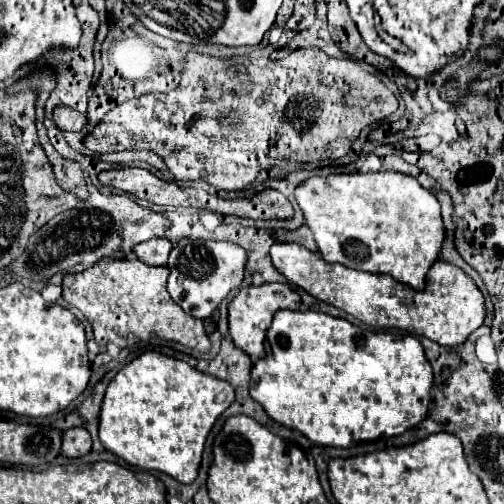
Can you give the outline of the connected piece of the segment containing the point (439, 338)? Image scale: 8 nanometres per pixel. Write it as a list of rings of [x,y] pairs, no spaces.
[[[296,242],[272,244],[270,258],[274,268],[288,282],[306,290],[314,298],[352,314],[372,328],[400,328],[418,336],[426,336],[442,346],[458,346],[464,344],[466,338],[484,322],[482,292],[468,274],[444,260],[436,260],[432,264],[430,274],[426,274],[424,290],[414,290],[388,274],[360,272],[342,264],[324,262],[318,252],[312,252]]]

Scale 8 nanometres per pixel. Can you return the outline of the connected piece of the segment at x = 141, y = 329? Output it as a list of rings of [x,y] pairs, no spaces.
[[[102,258],[94,266],[78,274],[66,274],[62,280],[62,298],[78,308],[92,324],[96,344],[116,342],[120,348],[148,338],[164,338],[188,348],[208,352],[210,340],[204,324],[188,316],[166,292],[168,266],[148,266],[140,260]]]

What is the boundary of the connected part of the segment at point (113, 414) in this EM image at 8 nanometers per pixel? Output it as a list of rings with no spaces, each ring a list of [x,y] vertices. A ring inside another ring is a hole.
[[[146,350],[108,384],[100,408],[100,442],[130,466],[158,470],[190,484],[198,476],[206,436],[232,400],[232,384],[226,380],[198,372],[162,352]]]

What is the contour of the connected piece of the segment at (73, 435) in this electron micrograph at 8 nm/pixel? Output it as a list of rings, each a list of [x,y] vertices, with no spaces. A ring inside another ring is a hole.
[[[70,428],[62,436],[62,454],[68,458],[80,458],[92,450],[92,438],[86,428]]]

